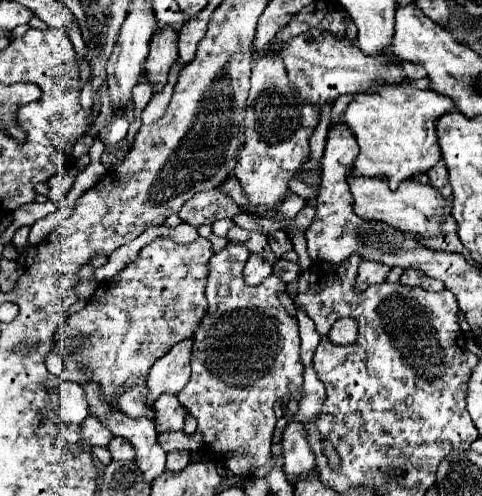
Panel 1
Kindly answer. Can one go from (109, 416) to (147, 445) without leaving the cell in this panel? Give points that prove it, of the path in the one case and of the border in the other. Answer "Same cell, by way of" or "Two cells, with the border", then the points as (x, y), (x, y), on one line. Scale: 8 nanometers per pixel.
Same cell, by way of (124, 430), (139, 433)

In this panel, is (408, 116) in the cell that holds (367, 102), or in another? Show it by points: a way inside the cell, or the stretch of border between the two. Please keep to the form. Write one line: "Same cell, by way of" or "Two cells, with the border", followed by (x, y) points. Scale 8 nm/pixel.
Same cell, by way of (388, 110)

